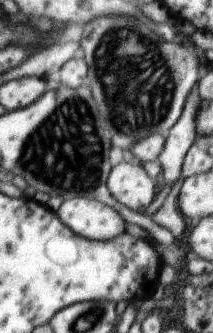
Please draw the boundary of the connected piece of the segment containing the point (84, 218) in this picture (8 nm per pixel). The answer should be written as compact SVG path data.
M89 197L65 200L57 216L73 233L89 241L114 240L125 233L121 214Z

